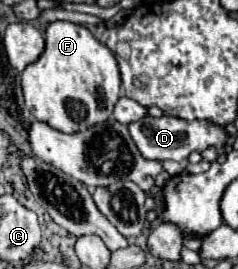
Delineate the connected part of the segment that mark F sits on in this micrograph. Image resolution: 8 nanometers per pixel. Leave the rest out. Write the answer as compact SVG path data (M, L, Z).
M55 20L45 28L43 54L21 72L21 88L25 96L25 106L29 106L35 118L49 122L49 126L53 126L55 130L73 134L77 130L87 130L97 122L105 122L111 116L113 106L121 96L121 78L113 52L107 46L103 46L85 26L65 20Z

